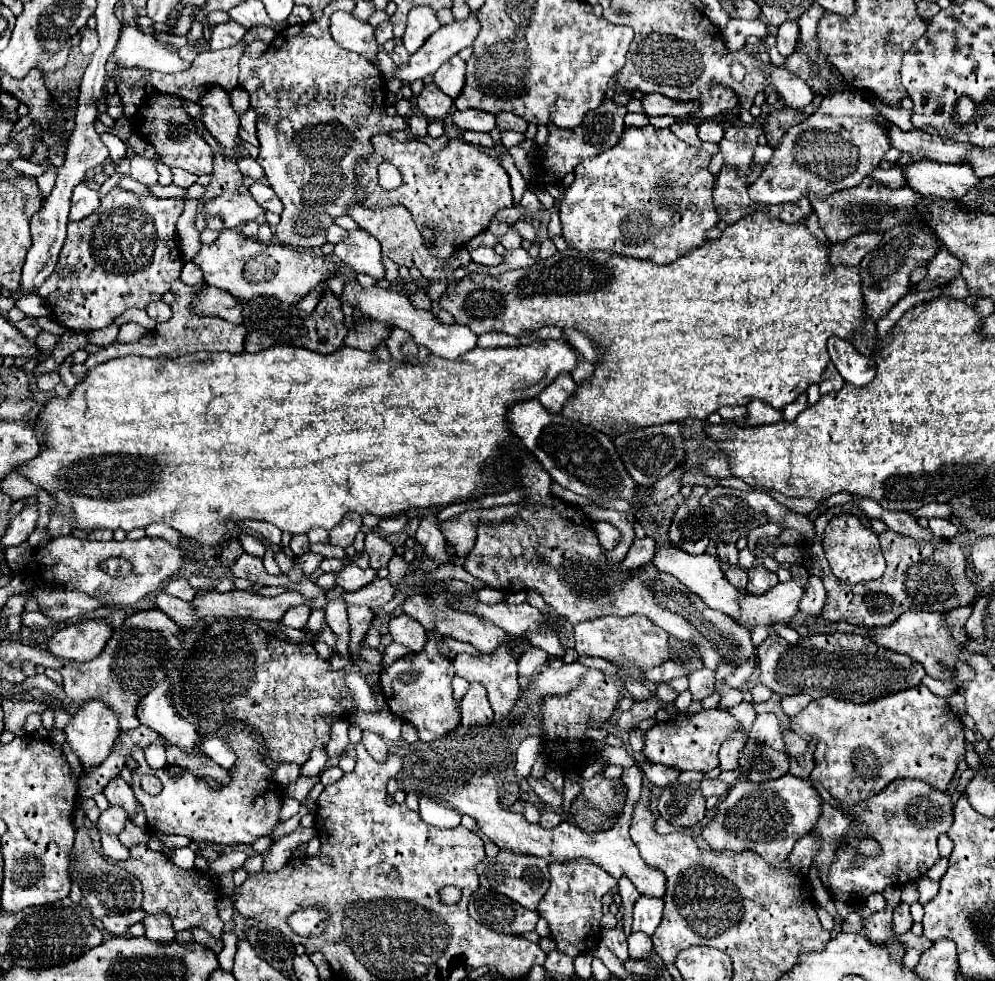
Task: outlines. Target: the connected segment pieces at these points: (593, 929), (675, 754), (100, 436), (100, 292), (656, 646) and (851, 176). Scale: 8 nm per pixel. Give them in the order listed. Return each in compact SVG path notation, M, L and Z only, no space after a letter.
M575 860L565 864L553 862L549 864L549 872L551 872L551 886L547 894L541 898L537 912L541 914L541 918L547 920L557 950L565 952L565 956L575 958L599 944L600 922L603 917L601 898L607 892L611 892L618 881L609 876L605 870L601 870L597 864L591 864L587 860Z
M703 710L699 714L677 714L663 724L655 724L651 730L643 734L643 754L653 764L671 766L677 770L701 770L709 772L719 764L717 752L719 746L731 736L737 728L737 720L723 710Z
M549 340L545 344L535 342L519 348L475 348L459 356L457 360L445 360L431 354L421 364L399 364L395 360L383 362L373 352L363 352L347 346L331 354L317 354L307 348L295 346L273 346L257 354L197 352L177 356L173 360L123 356L91 368L87 376L75 384L69 398L51 398L45 404L45 408L35 418L35 422L43 428L45 434L43 450L37 454L37 458L19 466L17 472L25 476L33 486L39 486L41 490L49 492L57 502L53 512L63 516L71 514L71 522L75 522L75 528L85 532L93 532L99 528L123 528L125 532L129 532L139 526L145 528L153 522L163 522L179 530L185 538L217 546L219 542L223 542L223 536L229 530L227 518L231 522L271 522L293 536L307 534L313 528L333 530L349 512L357 512L361 516L375 514L379 518L393 518L413 508L449 506L453 502L471 498L471 494L481 490L481 486L489 484L489 478L495 476L493 472L481 472L481 468L485 468L497 456L497 446L511 442L511 430L505 420L509 406L519 400L539 396L543 388L559 376L559 372L571 372L575 364L577 354L563 340Z
M113 188L101 206L81 222L67 224L67 238L59 254L57 268L51 272L49 280L37 288L37 294L47 302L51 318L69 330L99 330L109 326L117 316L129 308L145 308L153 300L161 300L169 292L171 282L179 278L183 268L183 256L175 242L175 222L183 212L181 198L155 198L153 194L137 194L121 188Z
M641 614L633 616L601 616L595 620L575 624L575 650L579 656L599 656L613 662L617 668L625 670L627 676L641 678L647 668L659 666L669 660L667 632L655 626L649 618Z
M841 88L841 92L823 98L807 120L785 132L773 158L749 186L751 200L757 204L783 204L797 202L807 194L825 198L861 184L891 148L885 128L877 118L881 114L855 88Z

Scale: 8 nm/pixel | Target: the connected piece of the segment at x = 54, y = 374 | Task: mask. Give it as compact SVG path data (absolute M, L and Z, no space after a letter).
M55 368L55 370L51 370L51 372L39 372L39 374L35 374L35 376L37 376L35 384L39 386L39 390L45 390L45 392L51 392L51 390L55 388L55 384L61 380L61 378L59 378L59 368Z

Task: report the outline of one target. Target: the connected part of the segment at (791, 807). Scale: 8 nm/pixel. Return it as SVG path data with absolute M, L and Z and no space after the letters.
M789 772L777 780L761 784L751 780L737 780L729 790L729 796L717 806L715 818L709 820L707 826L701 830L701 836L717 852L757 850L757 854L765 862L775 864L787 860L793 844L813 830L817 818L821 816L821 806L823 800L813 784Z

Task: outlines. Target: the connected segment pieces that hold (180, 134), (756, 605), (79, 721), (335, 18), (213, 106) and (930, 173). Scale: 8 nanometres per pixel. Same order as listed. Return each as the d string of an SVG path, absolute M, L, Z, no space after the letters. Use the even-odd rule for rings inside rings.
M155 92L149 100L145 100L139 112L133 116L133 130L145 142L153 144L157 156L171 168L183 168L197 176L213 172L213 150L197 132L195 120L185 112L183 100Z
M799 564L791 566L793 580L785 584L777 584L765 594L745 594L741 596L741 620L735 620L739 626L753 630L757 626L771 626L777 620L791 620L797 614L799 600L805 592L805 584L809 580L807 570Z
M99 700L85 702L65 728L67 746L77 754L87 772L97 768L111 754L119 732L117 716Z
M335 12L331 16L331 34L337 44L359 56L365 56L367 60L375 60L379 52L373 36L373 26L353 18L347 12Z
M211 88L199 104L203 106L201 122L215 136L215 140L229 150L239 148L239 114L231 108L229 94L221 88Z
M919 160L903 168L907 186L927 198L961 198L967 194L979 178L969 164L941 164L931 160Z

